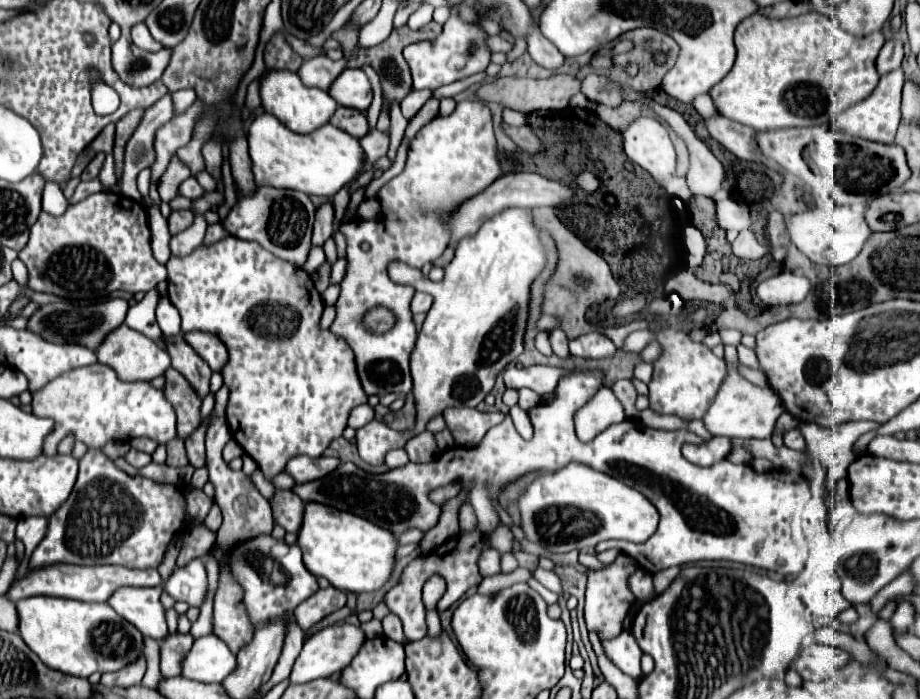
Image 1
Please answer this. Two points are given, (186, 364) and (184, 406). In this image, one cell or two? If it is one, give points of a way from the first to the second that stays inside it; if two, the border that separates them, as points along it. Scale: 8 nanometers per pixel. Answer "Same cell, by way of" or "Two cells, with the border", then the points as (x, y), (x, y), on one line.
Two cells, with the border (172, 366), (175, 370), (181, 372), (186, 381), (191, 385), (191, 388), (195, 390), (197, 396), (202, 399)

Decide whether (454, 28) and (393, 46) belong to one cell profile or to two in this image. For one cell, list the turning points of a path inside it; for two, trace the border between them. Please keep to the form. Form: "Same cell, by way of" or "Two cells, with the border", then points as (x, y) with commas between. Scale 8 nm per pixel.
Two cells, with the border (412, 90), (412, 74), (410, 66), (403, 56), (403, 50), (409, 44), (436, 40), (442, 34), (442, 25)

